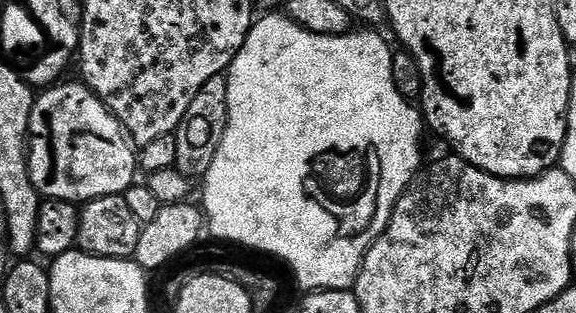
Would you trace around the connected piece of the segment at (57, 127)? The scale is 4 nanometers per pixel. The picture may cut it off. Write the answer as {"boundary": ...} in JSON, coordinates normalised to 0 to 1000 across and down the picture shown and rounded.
{"boundary":[[[132,265],[99,268],[59,316],[47,495],[54,581],[69,626],[78,639],[113,639],[116,649],[141,658],[165,633],[222,617],[222,601],[238,562],[238,498],[231,489],[234,473],[226,438],[188,339],[158,291],[153,268]]]}

